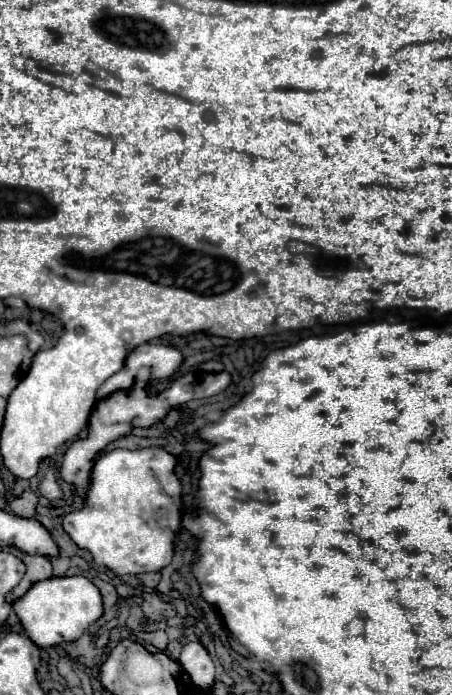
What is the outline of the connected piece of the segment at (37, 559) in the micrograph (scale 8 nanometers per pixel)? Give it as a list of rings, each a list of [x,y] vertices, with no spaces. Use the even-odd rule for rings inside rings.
[[[14,550],[14,554],[26,564],[26,574],[20,580],[20,584],[8,594],[8,602],[16,602],[18,598],[22,598],[30,590],[32,584],[36,584],[40,580],[46,580],[46,578],[52,578],[52,564],[48,562],[48,558],[44,558],[44,556],[30,556],[30,554],[18,552],[18,550]]]

